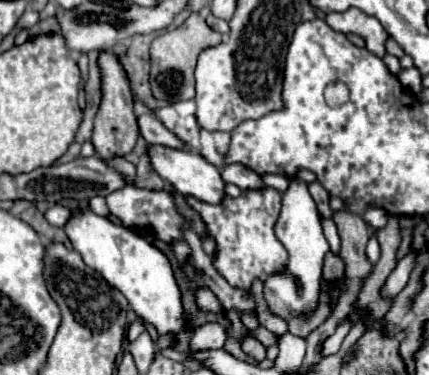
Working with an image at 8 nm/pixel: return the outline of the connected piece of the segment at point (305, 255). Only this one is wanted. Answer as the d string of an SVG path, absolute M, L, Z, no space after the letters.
M292 179L288 191L282 197L282 211L274 225L274 233L278 241L288 251L288 263L282 271L272 273L264 281L264 301L272 315L282 317L284 321L290 321L292 317L308 317L316 311L318 299L320 299L320 287L322 287L322 269L324 269L324 257L330 251L328 241L322 231L322 217L314 203L314 199L308 193L308 185L300 179Z

